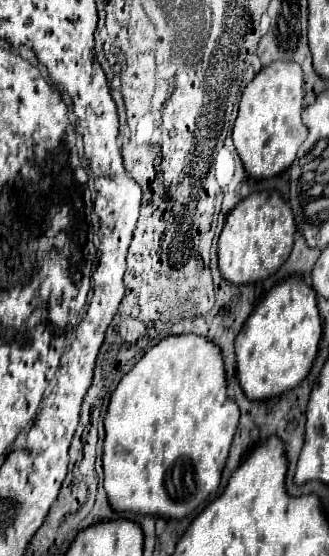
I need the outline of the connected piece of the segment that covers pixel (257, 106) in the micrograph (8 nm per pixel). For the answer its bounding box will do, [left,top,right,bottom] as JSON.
[232,62,306,178]

